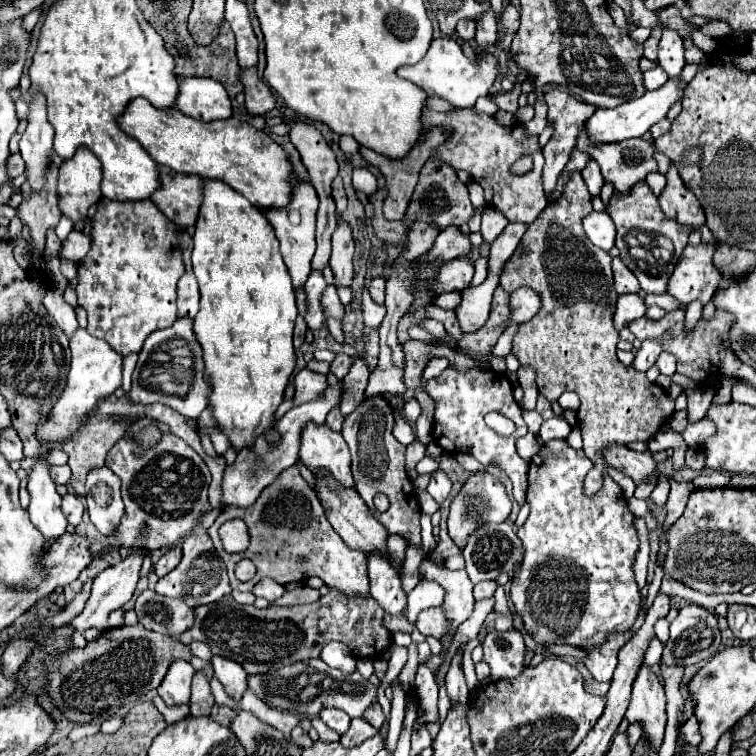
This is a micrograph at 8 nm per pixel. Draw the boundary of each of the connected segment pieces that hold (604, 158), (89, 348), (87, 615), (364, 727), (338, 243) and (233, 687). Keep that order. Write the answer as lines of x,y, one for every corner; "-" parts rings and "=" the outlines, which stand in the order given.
582,126
580,134
578,134
578,138
576,138
576,148
584,148
584,152
588,152
588,154
590,154
590,156
592,156
592,158
594,158
594,160
600,164
604,180
606,180
606,182
610,182
610,184
614,184
614,188
616,188
618,192
628,192
628,190
630,190
630,188
632,188
636,182
644,180
648,172
656,170
656,162
654,162
654,158
652,158
654,148
652,148
652,144
650,144
650,142
646,142
646,140
642,140
642,138
630,138
630,140
622,140
620,144
596,144
596,142
588,140
588,132
586,132
586,130
584,130
584,126
=
80,328
70,338
70,350
72,350
70,372
62,396
44,416
44,420
40,420
36,426
36,438
42,444
70,440
88,422
88,416
98,406
98,402
112,396
116,388
122,386
122,356
116,350
112,350
108,342
94,338
92,334
=
134,548
134,552
130,552
122,562
118,562
116,566
112,568
106,568
104,572
100,572
94,582
92,582
92,592
90,592
90,598
86,602
86,608
82,610
82,614
78,614
74,620
72,620
72,626
76,632
84,632
88,628
96,628
96,630
106,630
108,626
108,616
112,610
124,606
132,594
134,594
134,588
136,588
136,582
140,578
140,568
142,568
142,560
146,556
146,550
144,548
=
354,718
350,724
350,730
340,738
340,744
346,748
352,748
352,746
358,746
364,740
376,736
376,734
378,734
378,730
374,726
370,726
364,718
=
342,222
338,224
334,236
332,236
332,256
330,256
330,268
336,276
334,284
352,284
354,268
352,268
352,256
354,256
354,238
352,228
=
214,656
210,662
214,666
214,676
220,680
226,694
234,700
240,700
248,688
248,684
246,684
248,674
244,672
244,668
240,668
240,664
226,660
222,656

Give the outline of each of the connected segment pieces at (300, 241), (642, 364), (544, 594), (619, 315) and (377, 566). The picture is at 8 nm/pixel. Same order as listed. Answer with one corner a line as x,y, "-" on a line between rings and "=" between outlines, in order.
292,176
292,196
290,196
288,208
274,208
272,212
266,212
266,218
272,224
276,238
280,242
280,254
284,258
284,264
288,266
294,288
302,286
310,276
310,260
316,250
314,232
316,232
318,204
320,204
320,200
316,196
314,186
310,182
304,182
304,180
298,180
296,176
=
644,340
642,346
640,346
640,350
636,352
636,360
632,362
632,366
634,366
636,370
646,372
646,370
656,362
656,358
660,356
662,350
664,350
664,348
662,348
660,340
=
550,440
546,442
540,452
530,460
530,470
528,470
528,504
530,504
530,516
528,520
518,528
518,536
520,540
524,542
524,548
526,548
526,556
520,564
520,568
516,570
516,574
512,576
512,588
510,588
510,598
514,602
514,608
516,608
516,614
522,618
524,622
524,630
532,636
532,640
544,648
544,644
568,644
568,646
578,646
578,648
592,648
592,646
600,646
602,642
606,642
606,638
612,634
612,632
626,632
632,628
636,616
638,616
638,610
640,610
640,592
638,592
638,586
636,586
636,580
634,580
634,560
636,560
636,552
640,548
640,540
638,540
638,530
634,526
634,516
632,512
628,510
628,504
626,500
622,498
622,488
608,476
604,474
604,488
592,496
592,498
586,498
582,494
582,486
584,486
584,476
594,468
592,460
588,456
584,456
584,450
574,450
566,440
=
628,294
628,296
618,296
616,302
616,310
614,310
614,328
622,330
624,326
628,326
632,320
642,318
646,312
644,300
638,294
=
372,552
372,556
368,556
368,578
372,598
376,598
386,612
390,614
406,612
406,594
400,586
398,572
388,562
386,554

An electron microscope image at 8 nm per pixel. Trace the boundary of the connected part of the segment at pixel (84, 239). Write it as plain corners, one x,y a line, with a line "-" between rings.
72,230
64,242
64,258
70,258
74,262
84,260
84,256
92,248
92,238
90,234
84,234
80,230

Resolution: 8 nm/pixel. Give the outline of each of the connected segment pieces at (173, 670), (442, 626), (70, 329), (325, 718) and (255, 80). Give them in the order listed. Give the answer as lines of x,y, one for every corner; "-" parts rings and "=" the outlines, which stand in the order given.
172,660
158,694
168,706
174,704
186,704
190,700
190,684
196,670
186,660
=
428,608
424,612
418,614
418,622
416,628
424,634
424,636
434,636
436,640
446,638
446,632
450,628
450,620
446,618
444,608
=
52,290
44,292
44,308
48,310
48,314
56,320
56,324
62,328
62,332
70,338
74,334
74,330
78,330
78,322
76,322
76,312
70,304
66,304
66,300
62,298
62,294
56,294
=
326,708
324,712
320,712
320,718
328,728
336,730
338,734
344,734
350,724
350,716
344,716
344,712
340,712
336,708
=
242,68
240,70
240,82
244,86
244,94
246,94
246,110
254,116
258,114
266,114
274,108
276,100
270,92
270,86
264,84
258,74
256,68

